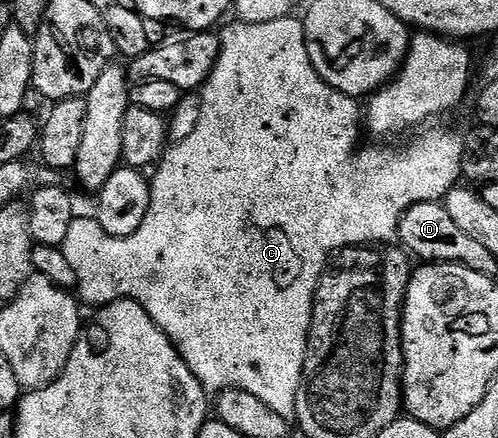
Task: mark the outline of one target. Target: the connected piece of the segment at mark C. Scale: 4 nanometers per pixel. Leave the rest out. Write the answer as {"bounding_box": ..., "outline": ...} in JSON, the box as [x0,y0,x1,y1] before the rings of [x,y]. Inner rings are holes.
{"bounding_box":[62,16,464,420],"outline":[[[289,16],[260,25],[250,25],[239,20],[233,23],[233,26],[219,31],[220,56],[199,95],[201,110],[196,118],[196,127],[177,146],[172,144],[165,149],[164,157],[155,167],[156,175],[151,175],[150,212],[146,212],[142,228],[125,238],[115,238],[105,232],[95,217],[76,216],[70,224],[70,232],[66,232],[62,249],[66,261],[74,268],[75,289],[81,303],[89,302],[92,308],[99,308],[109,306],[112,302],[120,302],[123,298],[137,302],[150,316],[150,320],[154,320],[154,324],[158,324],[158,328],[162,328],[164,335],[176,345],[182,360],[204,385],[205,391],[245,390],[250,392],[250,396],[258,396],[258,400],[262,400],[266,408],[278,412],[278,416],[292,420],[296,417],[296,401],[304,375],[304,357],[308,355],[312,305],[316,299],[320,278],[328,269],[330,259],[349,246],[395,243],[402,216],[410,208],[414,208],[414,204],[443,202],[444,197],[462,178],[464,138],[452,130],[425,129],[420,132],[425,134],[417,133],[417,138],[401,150],[379,150],[376,146],[369,150],[359,150],[356,145],[360,142],[360,126],[362,130],[361,103],[359,106],[356,103],[359,101],[353,95],[343,94],[341,90],[322,80],[310,60],[303,21],[299,17]]]}

